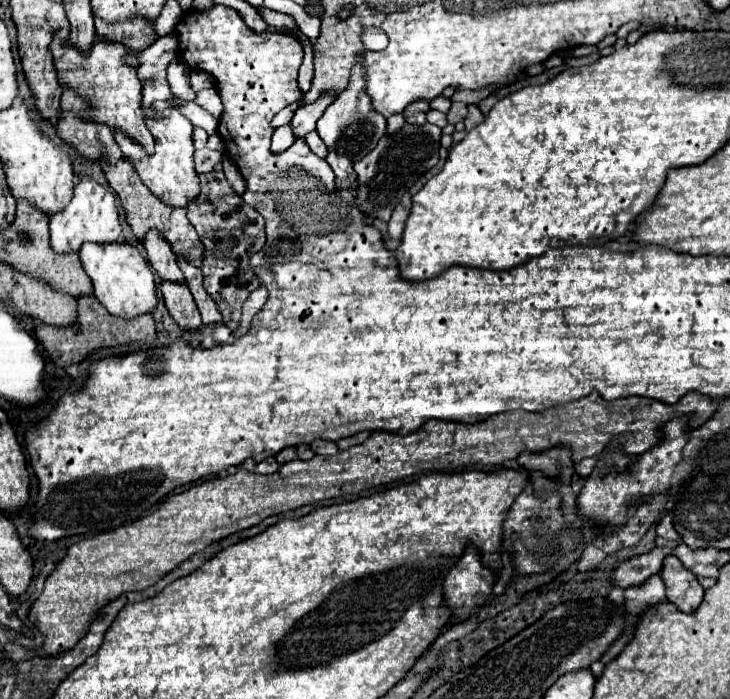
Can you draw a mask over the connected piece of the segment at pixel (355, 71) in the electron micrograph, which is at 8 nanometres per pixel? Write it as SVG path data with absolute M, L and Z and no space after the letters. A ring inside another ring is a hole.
M357 55L357 63L351 69L351 77L349 77L349 85L345 87L343 93L339 93L339 97L327 107L327 111L323 113L323 117L317 123L317 133L321 135L323 143L329 149L327 155L327 163L331 165L331 169L335 171L335 183L337 187L351 187L351 183L357 179L353 165L357 163L357 159L365 157L381 139L381 135L385 135L387 123L385 117L377 111L373 111L371 99L365 91L365 67L363 67L363 55Z

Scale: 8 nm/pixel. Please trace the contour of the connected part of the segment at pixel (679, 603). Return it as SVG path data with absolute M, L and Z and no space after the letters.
M665 557L661 579L667 587L667 601L673 603L683 613L693 613L701 599L703 599L703 587L699 585L697 577L675 557Z

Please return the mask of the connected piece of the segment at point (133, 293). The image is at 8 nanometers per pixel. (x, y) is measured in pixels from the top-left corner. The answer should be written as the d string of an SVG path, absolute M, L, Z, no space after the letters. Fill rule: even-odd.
M85 243L79 251L81 263L85 273L89 275L95 297L101 301L101 305L119 319L135 319L145 313L153 313L157 307L157 295L155 295L155 275L149 269L147 261L139 255L137 247L129 243L109 243L109 245L97 245L97 243Z

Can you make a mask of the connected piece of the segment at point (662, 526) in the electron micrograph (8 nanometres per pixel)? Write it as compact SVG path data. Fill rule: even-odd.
M665 515L665 517L659 521L659 525L657 525L657 535L659 535L659 537L665 537L665 539L673 539L673 541L679 541L679 539L681 539L681 537L677 535L677 531L675 531L669 515Z

